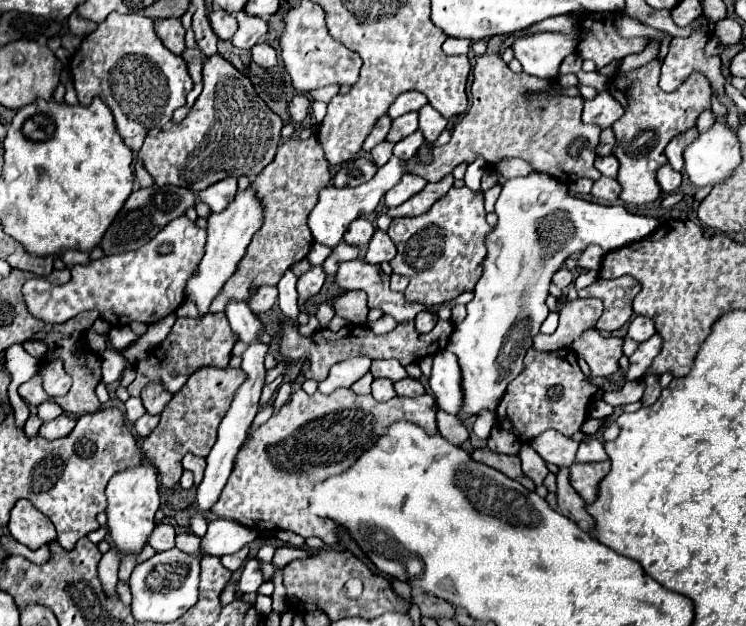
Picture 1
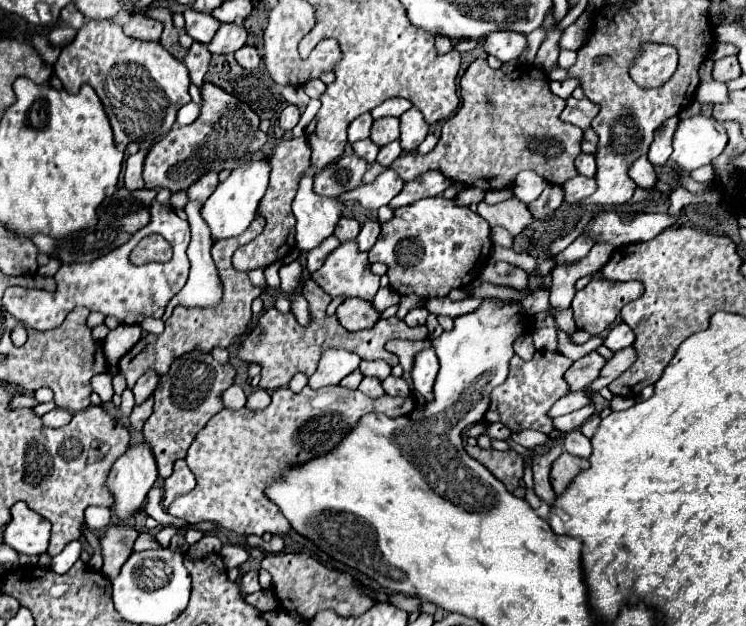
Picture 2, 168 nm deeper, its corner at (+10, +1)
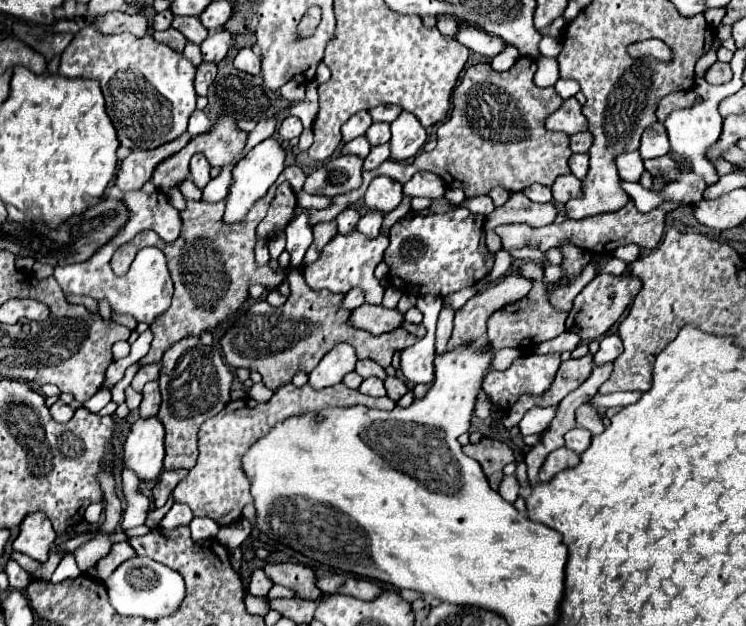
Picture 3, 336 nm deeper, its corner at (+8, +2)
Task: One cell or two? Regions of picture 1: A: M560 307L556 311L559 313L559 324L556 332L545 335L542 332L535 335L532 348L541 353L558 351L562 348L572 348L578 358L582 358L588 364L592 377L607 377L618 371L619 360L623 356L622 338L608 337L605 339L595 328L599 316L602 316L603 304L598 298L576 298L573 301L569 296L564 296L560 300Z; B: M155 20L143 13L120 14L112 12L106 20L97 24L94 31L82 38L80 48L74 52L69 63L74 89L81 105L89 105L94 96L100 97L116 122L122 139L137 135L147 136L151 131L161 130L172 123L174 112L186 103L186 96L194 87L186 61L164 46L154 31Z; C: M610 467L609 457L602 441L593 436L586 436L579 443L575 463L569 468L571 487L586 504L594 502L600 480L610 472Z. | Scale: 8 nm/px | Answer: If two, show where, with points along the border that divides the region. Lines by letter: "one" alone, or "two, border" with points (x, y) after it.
A: two, border (594, 328), (588, 328), (578, 336), (570, 344), (571, 347)
B: one
C: two, border (608, 460), (591, 461), (575, 462)

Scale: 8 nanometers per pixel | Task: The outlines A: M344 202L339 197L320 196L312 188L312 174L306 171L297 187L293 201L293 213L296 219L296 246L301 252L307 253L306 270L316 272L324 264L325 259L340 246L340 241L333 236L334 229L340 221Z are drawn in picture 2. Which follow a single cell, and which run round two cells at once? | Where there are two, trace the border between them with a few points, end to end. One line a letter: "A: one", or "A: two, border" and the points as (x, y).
A: two, border (332, 236), (326, 237), (307, 253)

